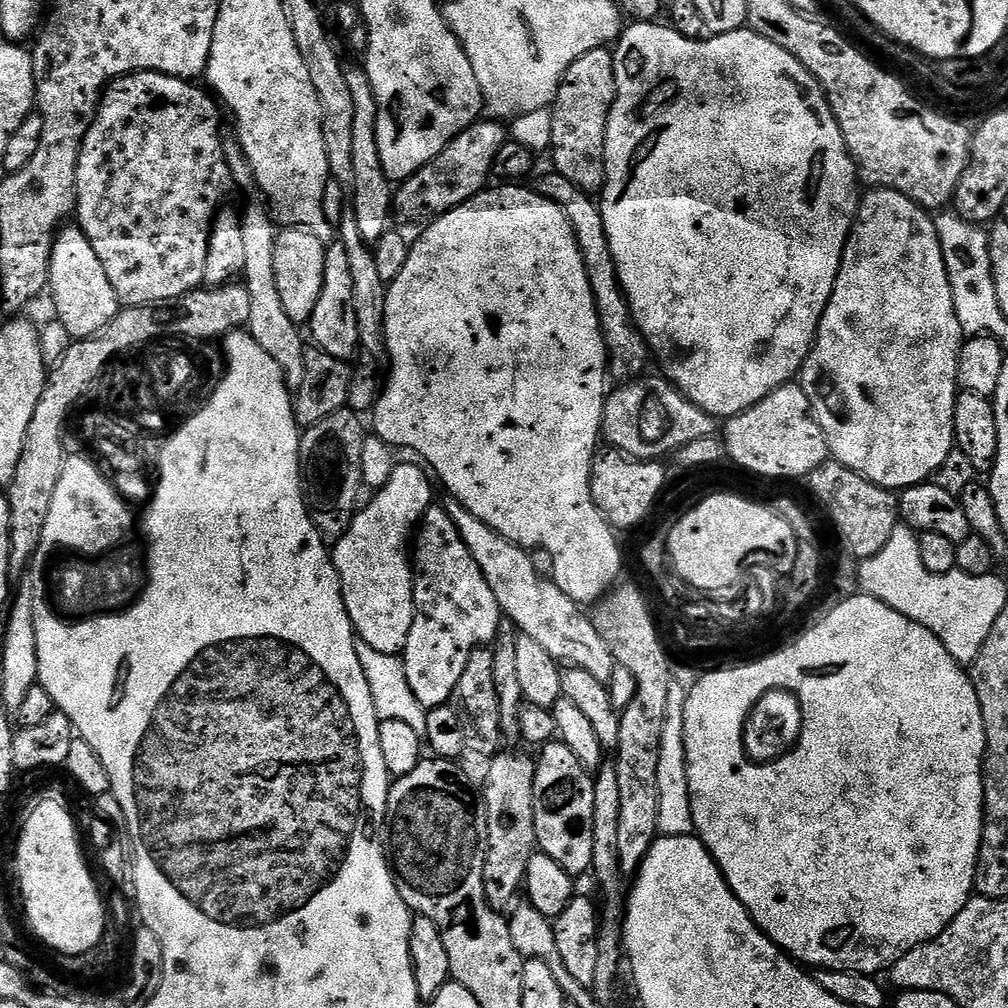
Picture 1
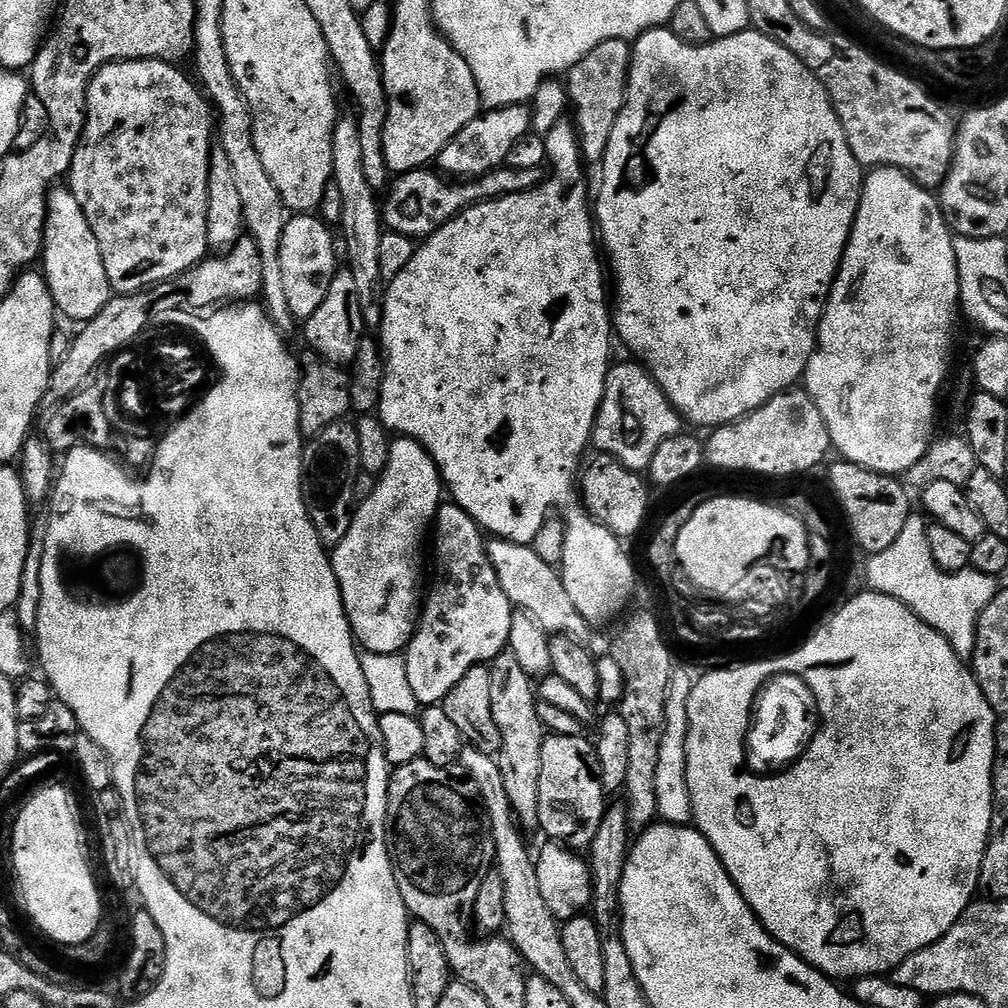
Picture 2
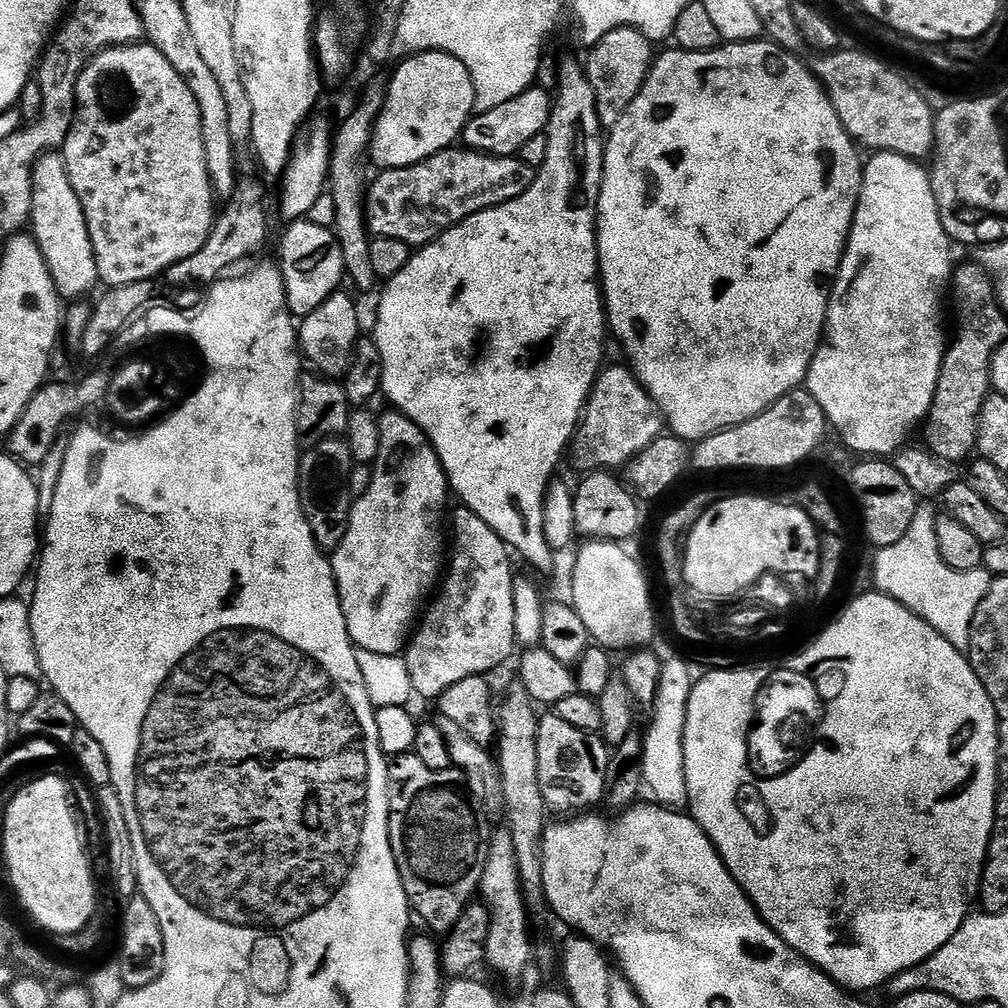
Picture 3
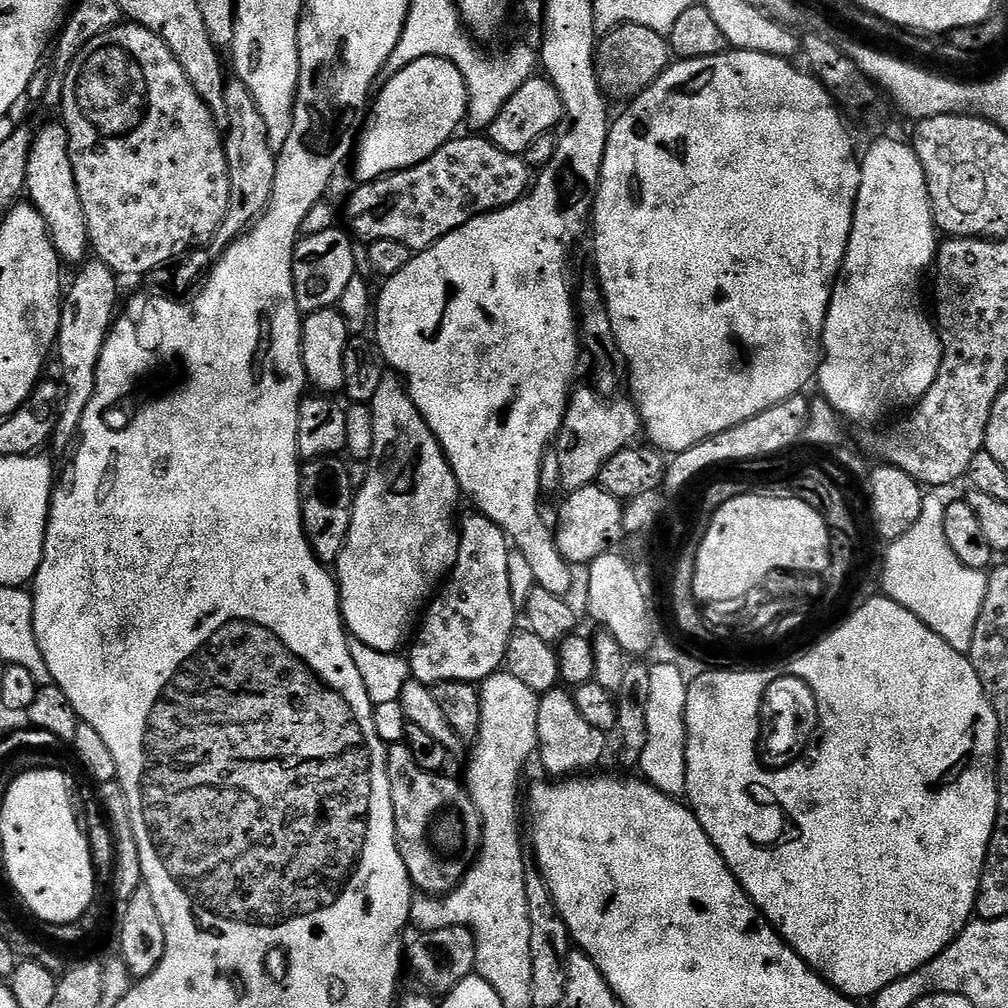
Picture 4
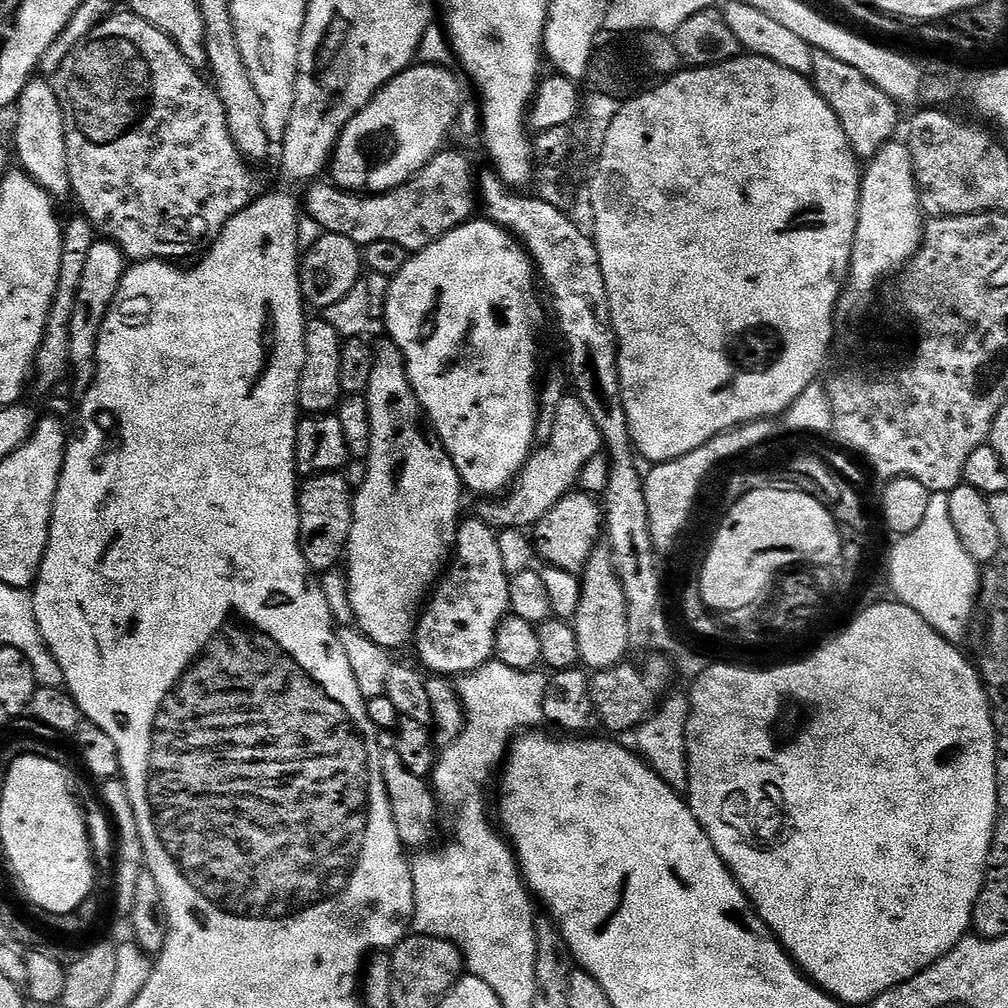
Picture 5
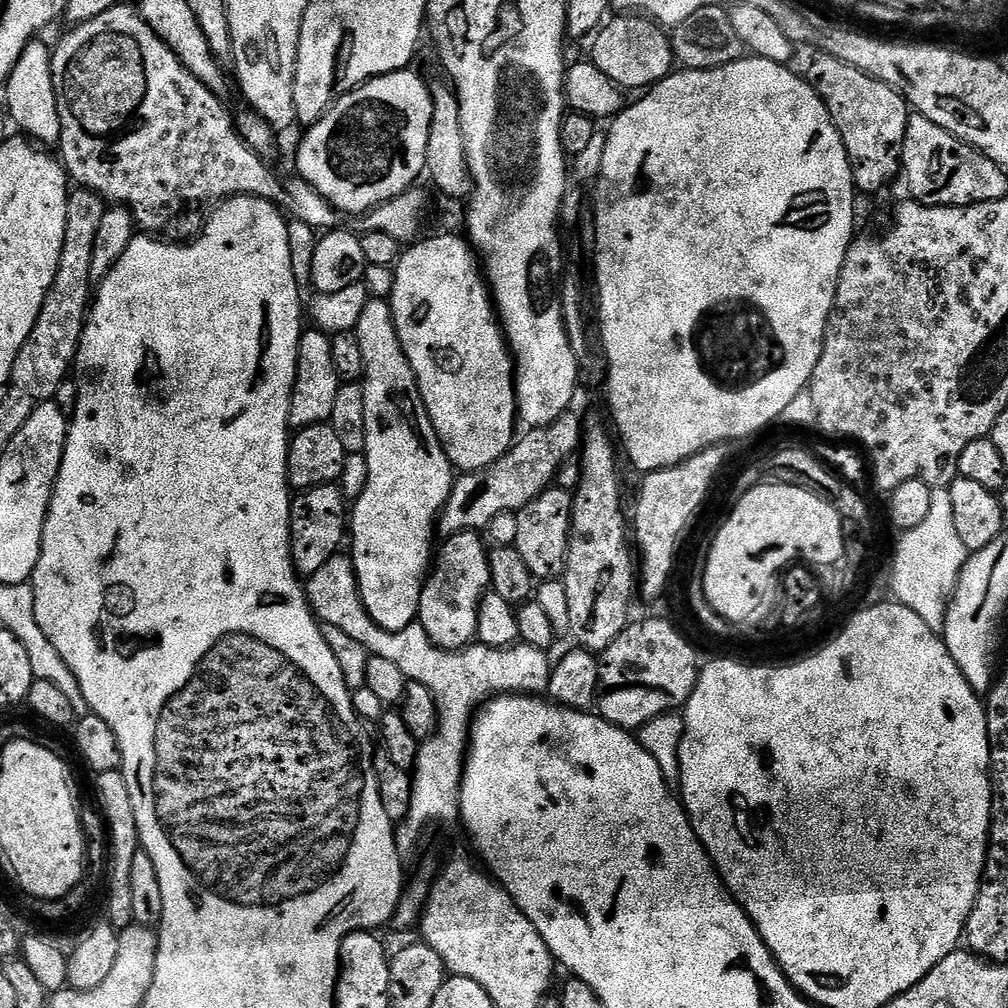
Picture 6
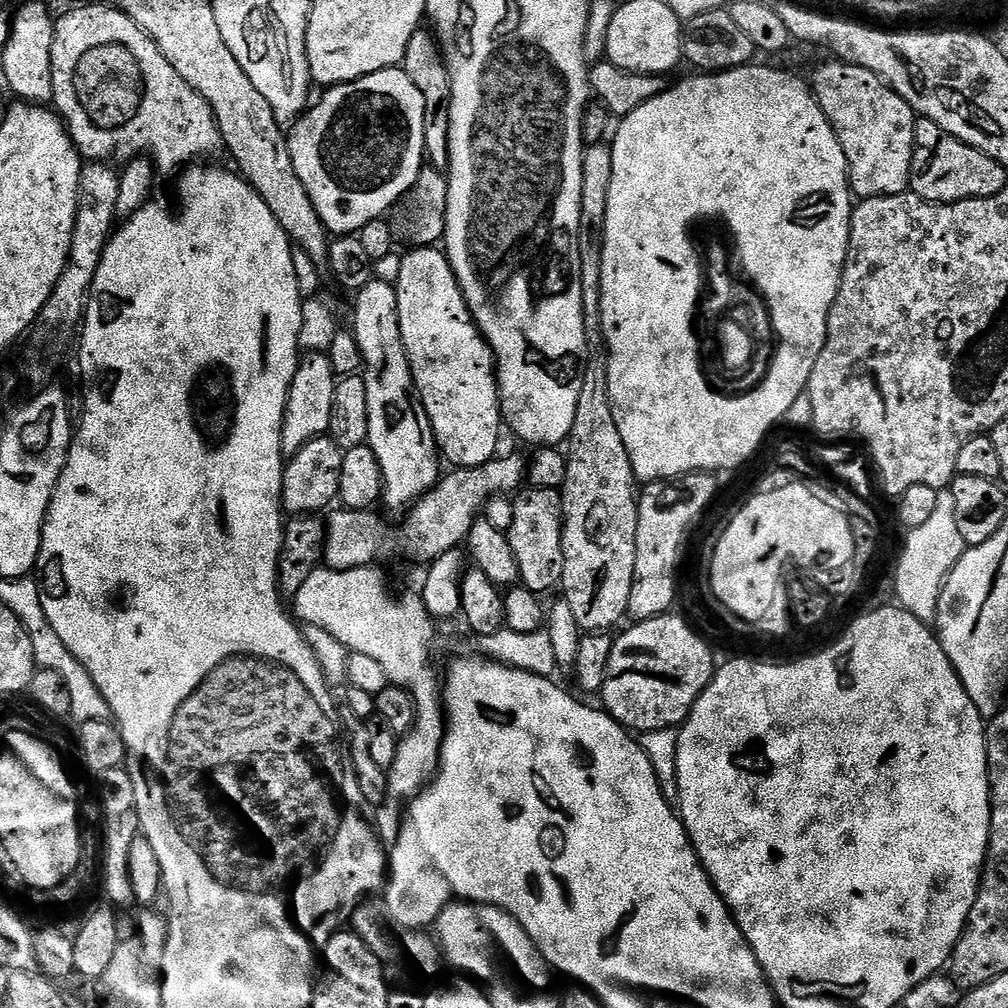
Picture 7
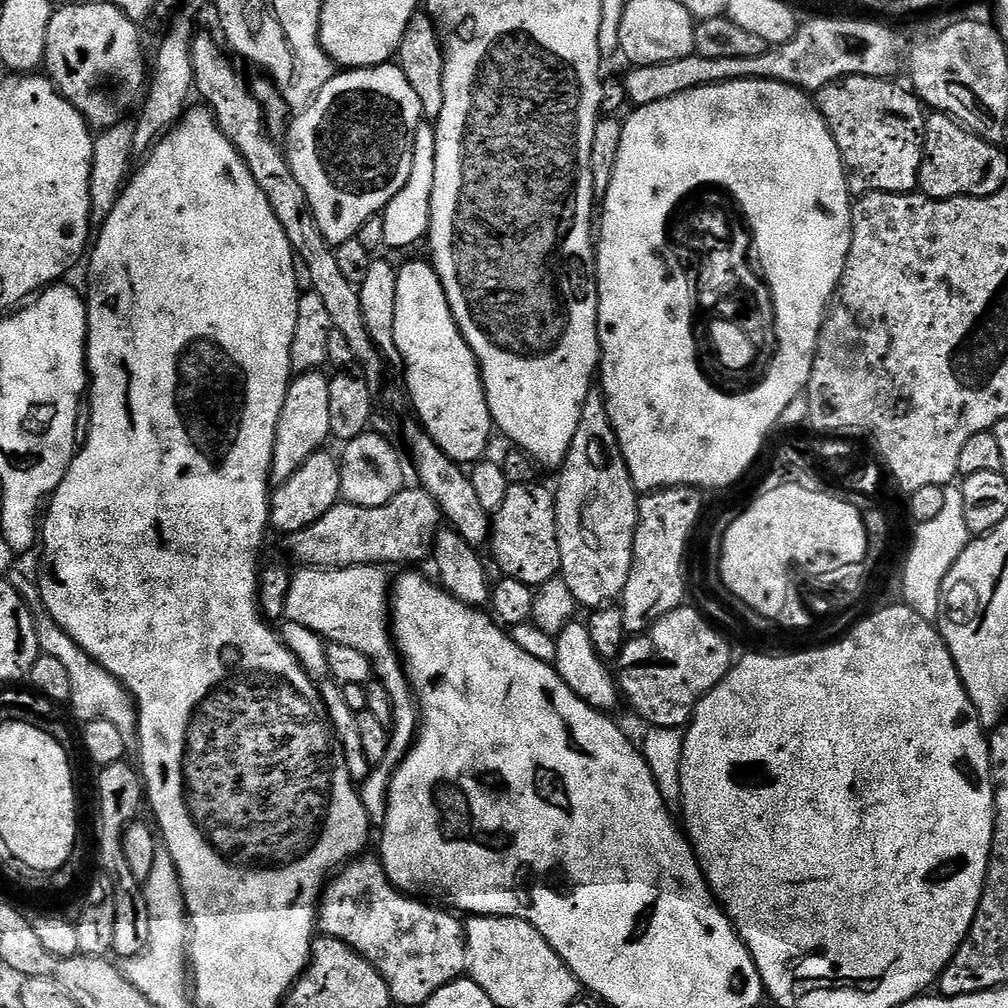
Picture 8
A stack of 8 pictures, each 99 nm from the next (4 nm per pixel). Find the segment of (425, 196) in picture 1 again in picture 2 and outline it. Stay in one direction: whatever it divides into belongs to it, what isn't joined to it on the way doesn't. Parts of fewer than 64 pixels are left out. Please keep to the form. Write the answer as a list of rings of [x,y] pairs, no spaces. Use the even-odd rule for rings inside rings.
[[[523,104],[485,111],[466,126],[438,157],[438,168],[448,178],[475,178],[501,167],[519,140],[532,132],[532,109]]]

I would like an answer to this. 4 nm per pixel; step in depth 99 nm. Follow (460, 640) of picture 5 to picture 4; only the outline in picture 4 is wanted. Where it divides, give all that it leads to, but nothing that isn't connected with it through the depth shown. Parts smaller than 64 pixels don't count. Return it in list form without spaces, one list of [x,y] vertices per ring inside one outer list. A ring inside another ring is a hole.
[[[479,514],[466,517],[461,524],[459,521],[458,531],[460,533],[458,558],[443,581],[442,587],[431,597],[419,621],[418,631],[411,641],[412,653],[407,653],[406,656],[411,679],[429,686],[451,680],[461,680],[467,684],[482,682],[487,676],[501,671],[508,643],[512,633],[518,628],[516,624],[518,606],[510,594],[510,566],[508,565],[510,541],[508,537],[490,518]]]

